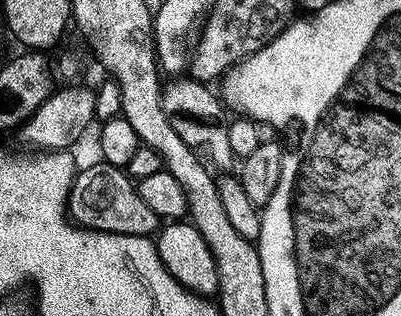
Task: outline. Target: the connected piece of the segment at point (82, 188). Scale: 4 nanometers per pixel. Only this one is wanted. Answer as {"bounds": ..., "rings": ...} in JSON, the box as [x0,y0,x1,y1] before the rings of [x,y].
{"bounds":[68,159,162,237],"rings":[[[103,159],[97,160],[97,165],[88,165],[77,172],[72,180],[72,190],[68,192],[68,215],[75,224],[82,229],[93,229],[103,233],[117,233],[118,235],[138,235],[139,237],[152,237],[161,228],[162,219],[154,215],[154,210],[138,195],[136,181],[128,178],[127,172],[121,166],[111,165]]]}

